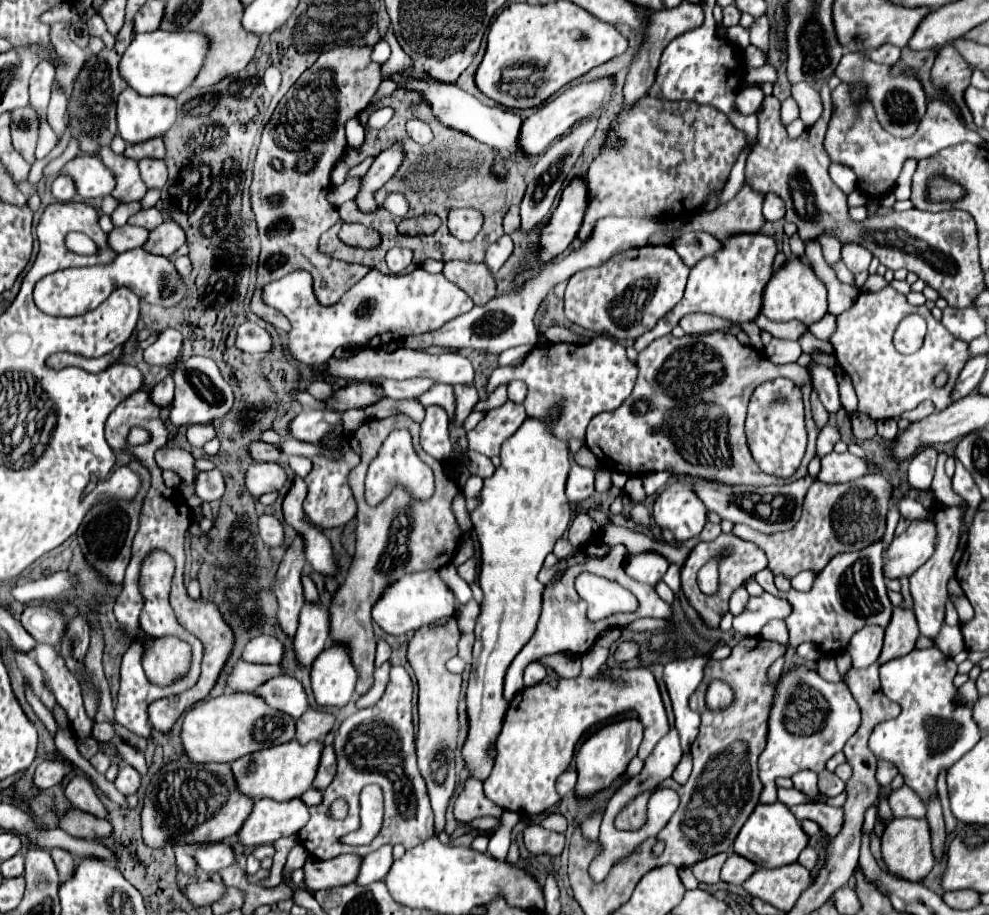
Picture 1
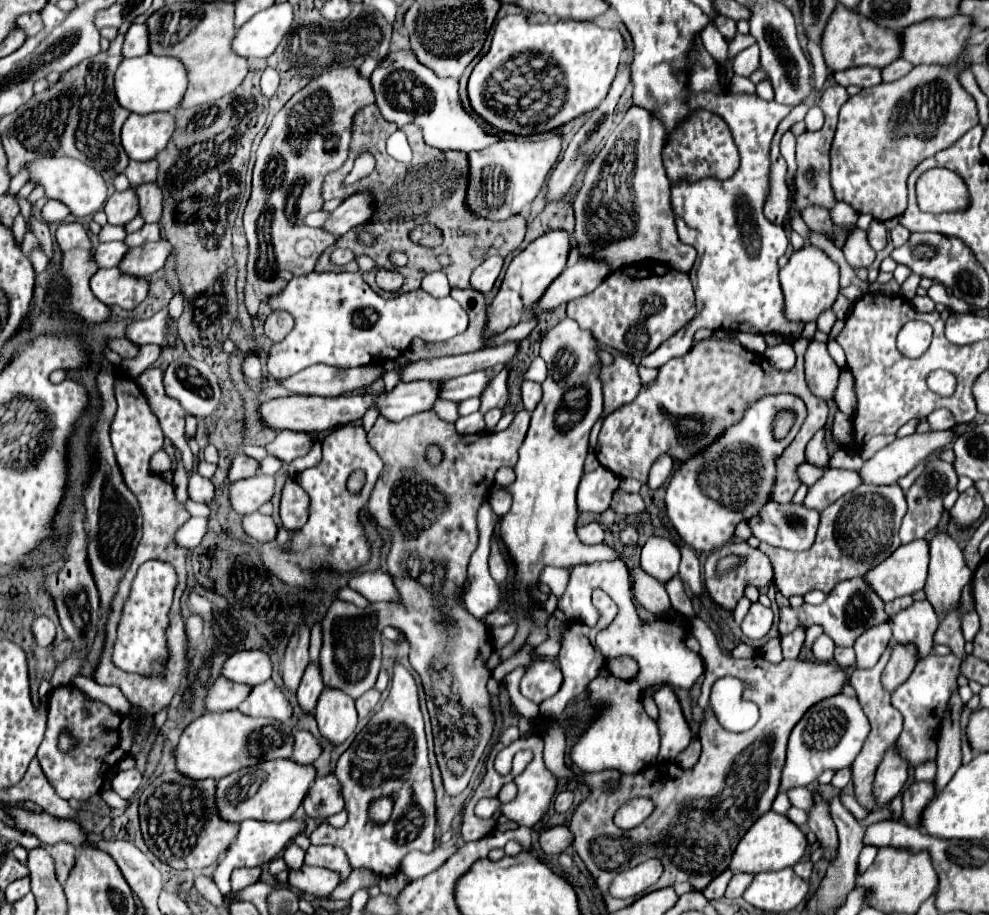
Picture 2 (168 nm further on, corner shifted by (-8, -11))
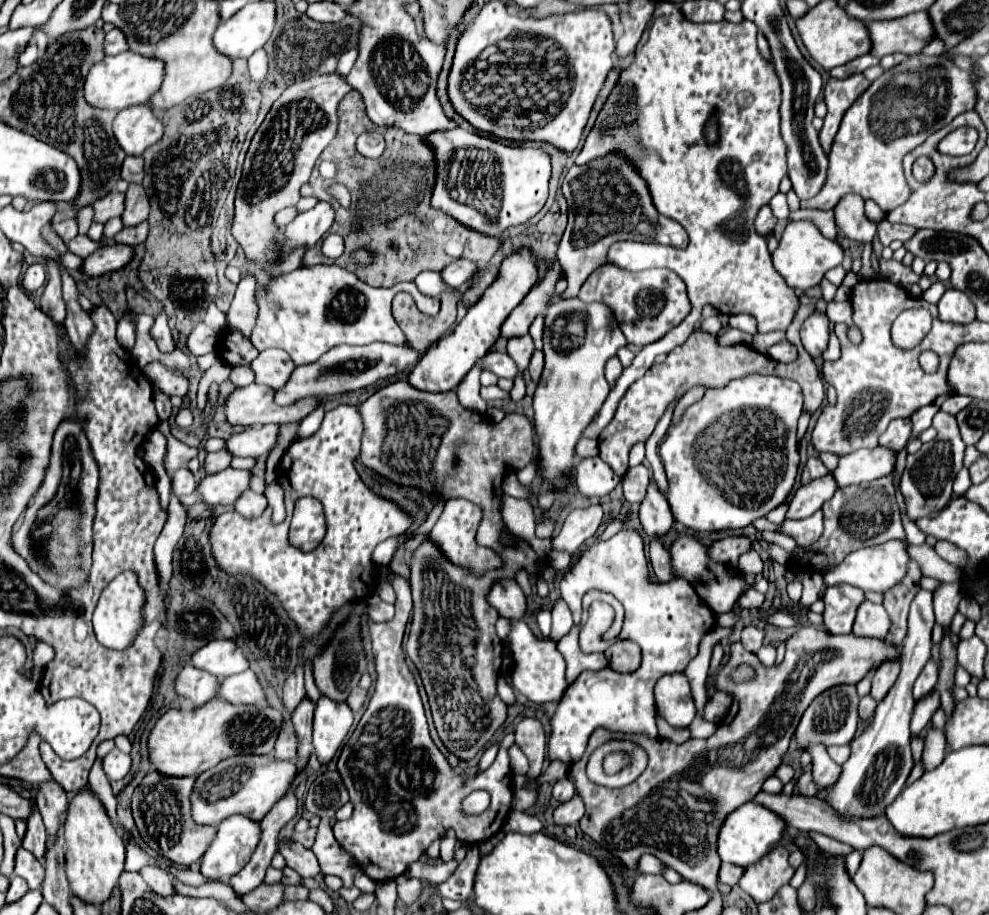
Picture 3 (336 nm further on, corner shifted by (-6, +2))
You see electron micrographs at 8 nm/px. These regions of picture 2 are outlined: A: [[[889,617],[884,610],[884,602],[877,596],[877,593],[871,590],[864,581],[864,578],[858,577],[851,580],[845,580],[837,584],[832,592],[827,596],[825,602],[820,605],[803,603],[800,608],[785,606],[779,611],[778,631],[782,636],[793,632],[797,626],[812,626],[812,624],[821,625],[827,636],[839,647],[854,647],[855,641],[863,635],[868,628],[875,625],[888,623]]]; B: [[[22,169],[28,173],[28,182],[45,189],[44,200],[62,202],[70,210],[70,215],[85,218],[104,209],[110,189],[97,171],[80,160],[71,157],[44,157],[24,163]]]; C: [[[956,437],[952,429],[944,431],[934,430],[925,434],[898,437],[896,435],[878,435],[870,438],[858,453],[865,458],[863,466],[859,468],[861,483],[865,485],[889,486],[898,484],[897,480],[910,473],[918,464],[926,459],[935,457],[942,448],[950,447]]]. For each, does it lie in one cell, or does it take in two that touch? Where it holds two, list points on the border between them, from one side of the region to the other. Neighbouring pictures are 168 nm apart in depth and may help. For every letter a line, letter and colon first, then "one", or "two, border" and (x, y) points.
A: one
B: one
C: two, border (897, 438), (884, 445), (872, 456), (865, 458)

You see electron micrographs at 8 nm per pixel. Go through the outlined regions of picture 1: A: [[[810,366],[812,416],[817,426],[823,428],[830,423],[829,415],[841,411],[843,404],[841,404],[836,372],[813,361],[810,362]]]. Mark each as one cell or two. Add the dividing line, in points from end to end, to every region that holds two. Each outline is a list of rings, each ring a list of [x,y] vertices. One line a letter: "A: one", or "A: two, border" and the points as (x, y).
A: two, border (812, 390), (818, 394), (818, 399), (830, 413)

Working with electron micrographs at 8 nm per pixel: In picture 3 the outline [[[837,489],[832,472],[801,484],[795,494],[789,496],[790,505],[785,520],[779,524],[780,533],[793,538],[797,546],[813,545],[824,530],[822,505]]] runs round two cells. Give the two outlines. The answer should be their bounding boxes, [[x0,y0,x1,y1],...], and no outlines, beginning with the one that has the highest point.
[[786,472,838,519],[779,510,824,547]]

